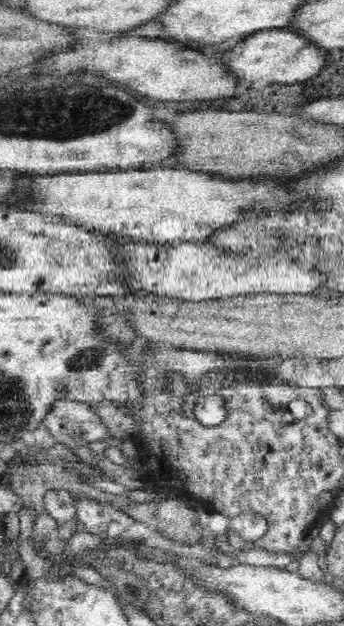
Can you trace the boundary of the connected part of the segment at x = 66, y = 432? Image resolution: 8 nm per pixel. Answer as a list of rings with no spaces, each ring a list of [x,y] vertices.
[[[60,401],[51,408],[43,424],[54,441],[68,448],[88,446],[90,442],[108,440],[108,428],[92,411],[88,403]]]

